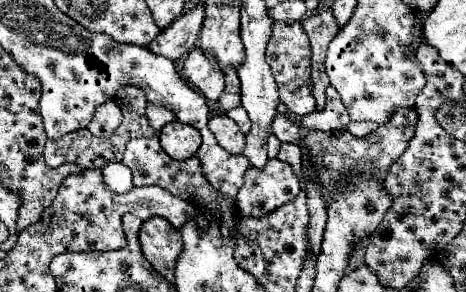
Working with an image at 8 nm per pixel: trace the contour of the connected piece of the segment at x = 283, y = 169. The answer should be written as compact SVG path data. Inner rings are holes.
M268 159L264 169L250 167L244 175L244 185L238 193L242 215L262 217L280 205L292 201L300 191L300 181L290 165L278 159Z

